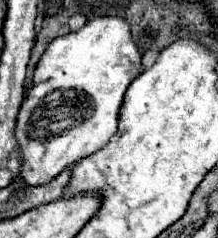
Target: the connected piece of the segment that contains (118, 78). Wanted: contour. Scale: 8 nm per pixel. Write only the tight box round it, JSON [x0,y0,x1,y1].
[16,16,142,184]

